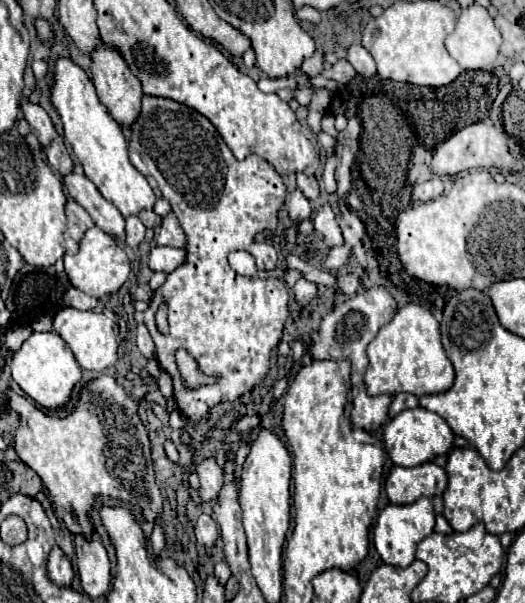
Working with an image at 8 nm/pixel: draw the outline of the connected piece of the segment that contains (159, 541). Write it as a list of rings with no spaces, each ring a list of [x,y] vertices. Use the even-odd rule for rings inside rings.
[[[158,523],[158,525],[154,527],[154,531],[152,531],[150,539],[152,539],[154,553],[158,555],[158,553],[160,553],[160,551],[166,547],[166,533],[164,533],[164,525],[162,525],[162,523]]]

